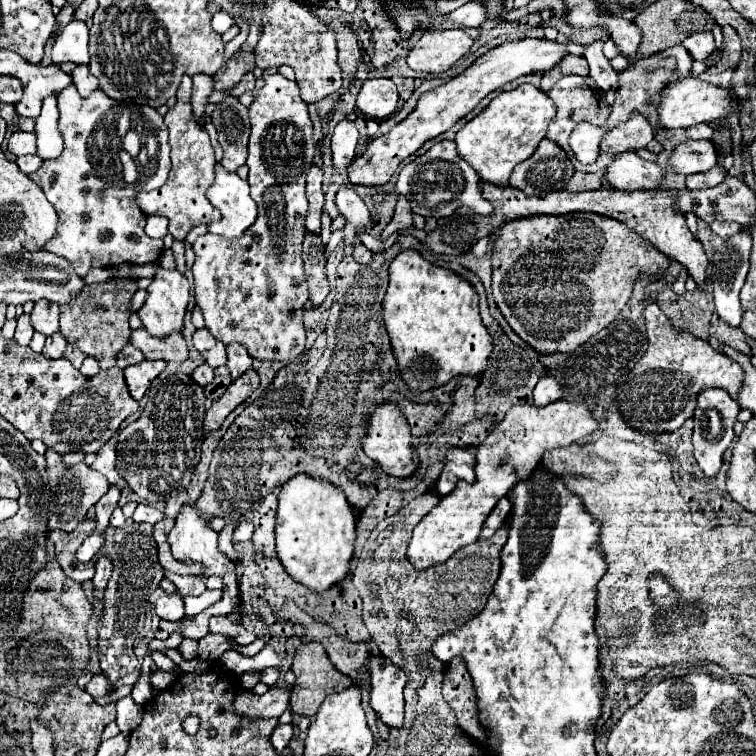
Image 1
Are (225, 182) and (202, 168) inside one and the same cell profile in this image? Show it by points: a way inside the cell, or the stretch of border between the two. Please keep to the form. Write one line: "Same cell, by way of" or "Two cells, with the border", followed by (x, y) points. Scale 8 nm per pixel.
Two cells, with the border (207, 225), (221, 220), (220, 211), (214, 208), (212, 203), (206, 198), (206, 192), (213, 184), (213, 179), (215, 179), (215, 165), (217, 163)

